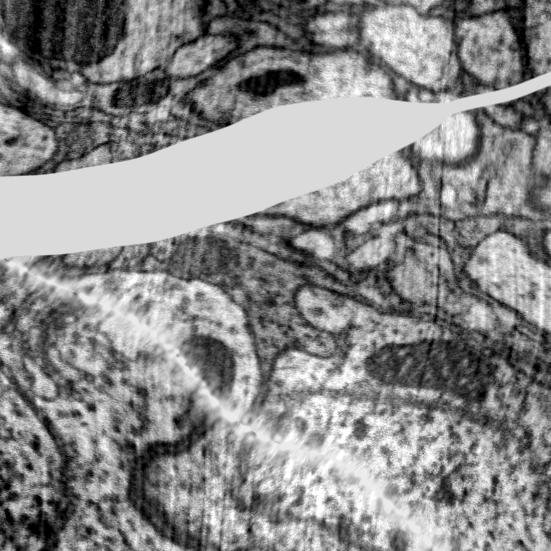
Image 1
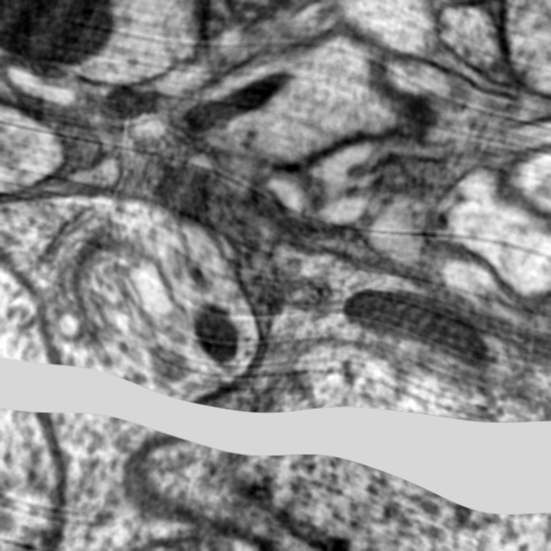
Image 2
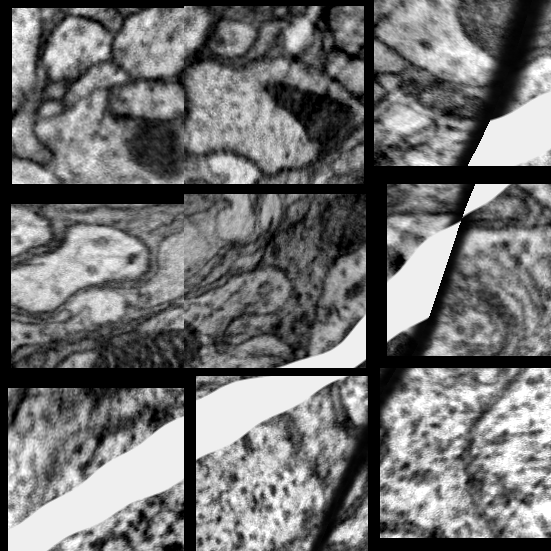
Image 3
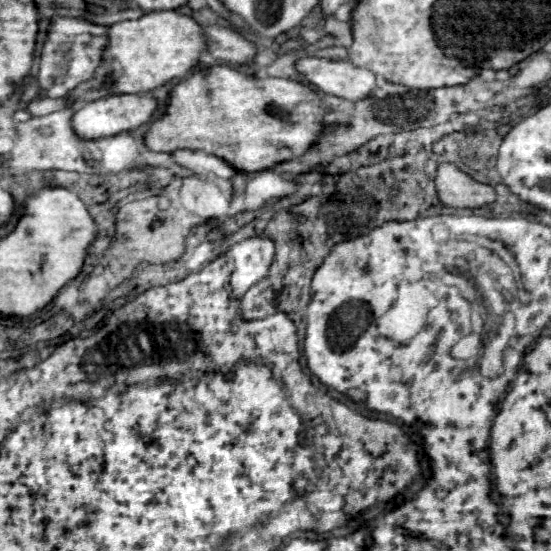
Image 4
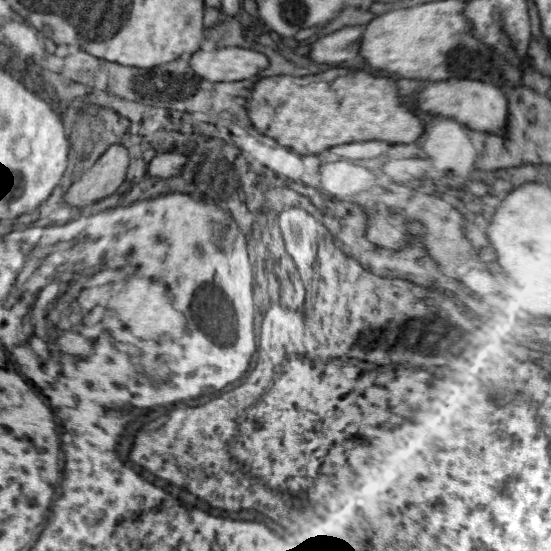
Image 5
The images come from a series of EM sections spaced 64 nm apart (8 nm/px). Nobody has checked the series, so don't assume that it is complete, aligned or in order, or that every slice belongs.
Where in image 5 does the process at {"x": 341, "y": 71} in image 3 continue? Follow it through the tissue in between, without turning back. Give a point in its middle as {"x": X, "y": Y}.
{"x": 234, "y": 64}

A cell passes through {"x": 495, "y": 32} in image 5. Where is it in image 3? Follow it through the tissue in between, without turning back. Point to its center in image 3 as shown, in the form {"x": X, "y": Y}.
{"x": 75, "y": 44}

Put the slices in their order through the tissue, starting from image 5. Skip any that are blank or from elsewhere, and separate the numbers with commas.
5, 4, 1, 2, 3

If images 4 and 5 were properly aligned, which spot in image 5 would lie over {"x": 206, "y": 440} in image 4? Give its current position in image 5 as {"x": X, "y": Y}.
{"x": 339, "y": 424}

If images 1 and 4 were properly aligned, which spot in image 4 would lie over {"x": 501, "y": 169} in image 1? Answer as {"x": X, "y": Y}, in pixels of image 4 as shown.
{"x": 56, "y": 141}

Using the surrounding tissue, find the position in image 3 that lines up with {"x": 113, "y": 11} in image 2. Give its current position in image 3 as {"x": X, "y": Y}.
{"x": 450, "y": 0}

